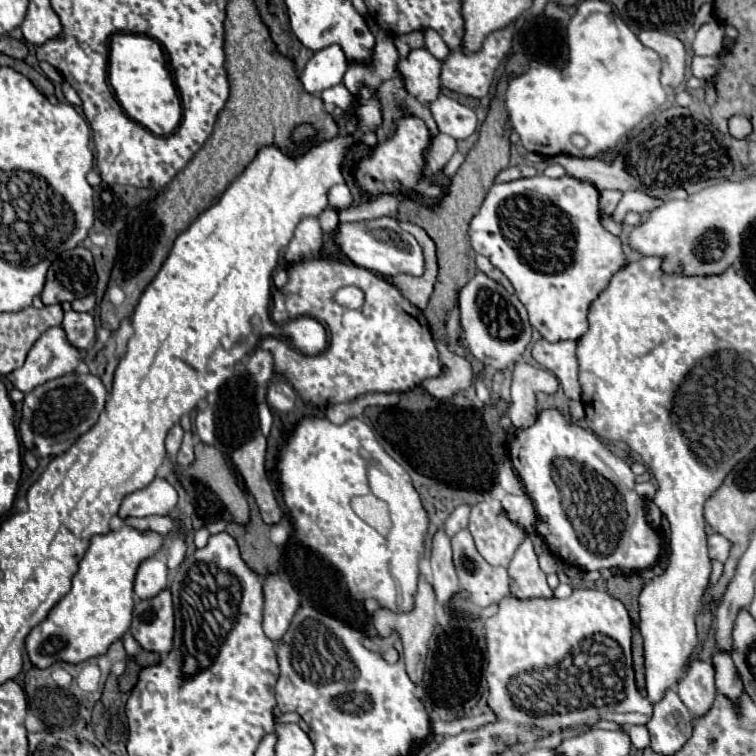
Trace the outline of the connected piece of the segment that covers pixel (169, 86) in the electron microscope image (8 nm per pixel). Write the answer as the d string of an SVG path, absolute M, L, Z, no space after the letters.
M114 34L108 56L108 82L124 112L158 136L170 134L182 116L182 104L160 44L142 34Z

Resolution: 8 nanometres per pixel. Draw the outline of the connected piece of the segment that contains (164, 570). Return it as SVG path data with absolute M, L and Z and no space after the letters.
M148 558L148 562L140 564L136 574L134 592L140 600L148 600L158 596L162 590L168 588L170 570L166 566L166 558Z

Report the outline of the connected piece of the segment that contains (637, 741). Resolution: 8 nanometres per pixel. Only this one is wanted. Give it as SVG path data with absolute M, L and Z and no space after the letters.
M630 726L628 728L628 736L630 736L632 746L638 748L638 750L644 750L644 748L650 746L650 738L648 738L646 726Z

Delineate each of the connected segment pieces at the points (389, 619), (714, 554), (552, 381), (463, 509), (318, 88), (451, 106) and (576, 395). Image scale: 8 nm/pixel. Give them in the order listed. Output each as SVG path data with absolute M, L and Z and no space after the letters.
M420 576L420 582L418 582L418 594L416 594L416 606L412 612L408 614L388 614L388 610L376 610L374 616L372 616L372 622L374 622L374 628L378 632L380 638L386 638L390 636L392 632L396 632L402 640L402 646L404 646L404 662L406 662L406 672L408 676L412 678L414 684L420 684L422 682L422 674L424 674L424 662L426 662L426 654L428 654L428 640L436 628L436 598L434 598L434 592L432 588L428 586L426 578Z
M720 534L708 536L708 556L710 556L712 560L726 562L728 552L730 552L730 546L728 546L728 540L726 540L724 536L720 536Z
M518 362L512 370L512 402L508 416L516 428L528 428L536 420L536 392L554 394L558 380L544 370Z
M458 506L446 520L444 530L448 536L454 536L456 532L468 528L468 514L470 514L470 506Z
M328 46L324 50L318 50L300 72L302 88L308 94L320 94L330 86L340 84L348 66L350 64L344 58L344 52L340 50L340 46Z
M440 94L428 106L432 110L432 116L434 116L440 132L444 132L456 140L468 138L470 134L474 134L474 130L478 126L478 118L472 108L468 108L444 94Z
M540 338L534 346L532 346L532 356L538 364L542 364L544 368L552 370L556 374L556 378L560 380L562 384L562 390L564 394L570 398L570 400L580 400L580 384L578 384L578 366L576 366L576 342L556 342L556 344L550 344L548 340Z

